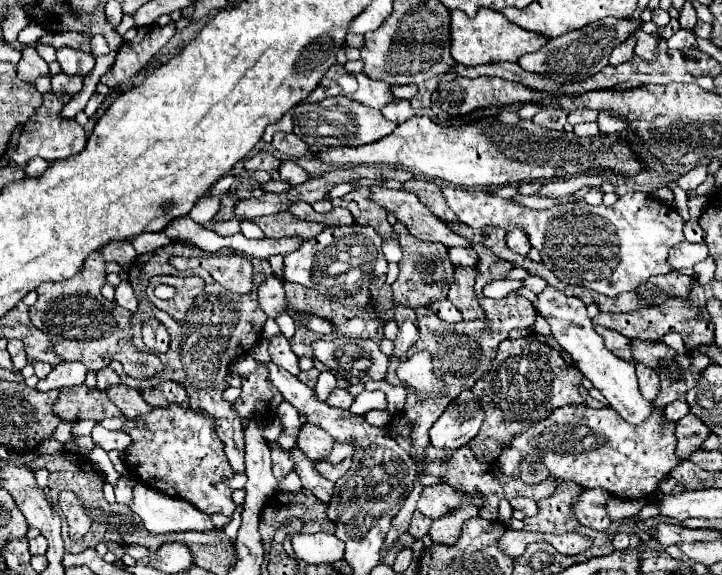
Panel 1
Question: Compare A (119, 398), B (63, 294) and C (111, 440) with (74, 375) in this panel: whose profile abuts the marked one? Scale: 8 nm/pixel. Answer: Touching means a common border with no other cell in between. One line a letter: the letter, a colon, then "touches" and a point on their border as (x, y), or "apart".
A: apart
B: touches (78, 361)
C: apart

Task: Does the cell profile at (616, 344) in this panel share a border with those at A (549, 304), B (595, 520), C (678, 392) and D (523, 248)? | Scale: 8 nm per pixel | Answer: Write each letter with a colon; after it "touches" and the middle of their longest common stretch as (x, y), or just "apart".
A: touches (608, 348)
B: apart
C: touches (631, 351)
D: apart

